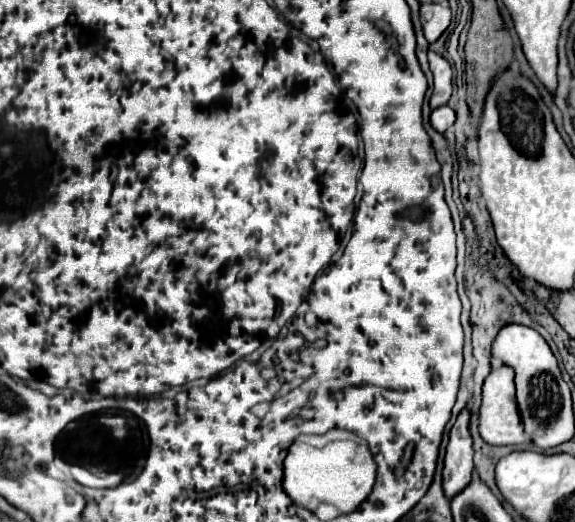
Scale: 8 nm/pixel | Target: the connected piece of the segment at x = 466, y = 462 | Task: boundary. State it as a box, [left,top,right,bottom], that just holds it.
[443,408,473,500]

